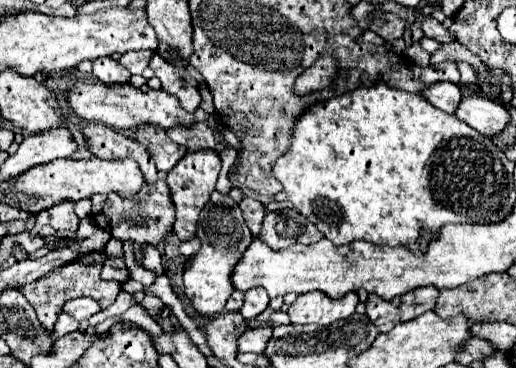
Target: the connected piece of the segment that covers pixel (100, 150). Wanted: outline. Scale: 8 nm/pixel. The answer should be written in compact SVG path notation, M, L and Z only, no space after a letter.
M87 124L83 130L85 138L87 138L87 146L89 150L103 160L119 160L119 158L133 158L147 184L157 182L157 168L151 160L151 156L147 154L145 146L139 144L133 138L123 136L121 132L105 126L105 124Z

